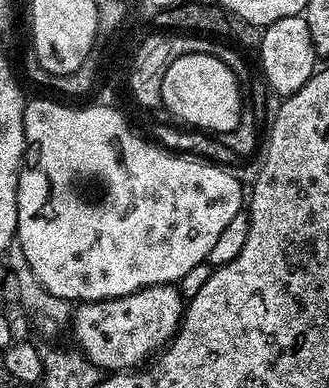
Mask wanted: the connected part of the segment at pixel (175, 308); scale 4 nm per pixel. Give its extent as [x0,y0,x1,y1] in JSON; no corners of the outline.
[71,285,185,371]

